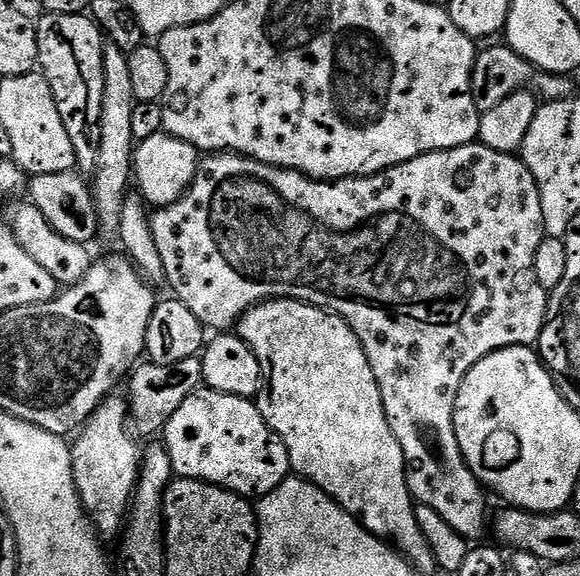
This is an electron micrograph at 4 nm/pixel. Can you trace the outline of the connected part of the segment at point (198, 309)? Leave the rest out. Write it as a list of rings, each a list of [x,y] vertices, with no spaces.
[[[476,140],[467,146],[458,146],[452,150],[422,154],[405,164],[397,164],[393,168],[383,170],[380,174],[370,174],[368,178],[341,178],[338,182],[321,182],[307,178],[296,170],[281,170],[277,166],[267,166],[263,162],[230,152],[215,152],[200,161],[199,168],[195,171],[194,182],[199,184],[199,190],[203,190],[203,194],[195,194],[195,198],[191,198],[191,210],[195,210],[199,218],[203,218],[203,210],[207,210],[207,202],[211,202],[211,198],[215,198],[219,206],[243,206],[243,208],[219,210],[219,214],[215,214],[215,218],[207,218],[207,222],[191,222],[191,226],[183,226],[183,238],[179,238],[179,242],[159,242],[159,234],[171,234],[171,230],[175,230],[175,226],[171,226],[171,214],[187,214],[187,206],[179,206],[175,202],[152,213],[151,231],[157,250],[161,254],[164,279],[174,292],[172,295],[183,302],[185,308],[193,312],[193,316],[197,316],[203,327],[208,331],[215,330],[211,332],[230,331],[246,310],[272,298],[292,298],[298,302],[307,302],[310,306],[321,306],[324,310],[342,316],[361,340],[365,356],[373,368],[373,376],[377,376],[381,400],[387,413],[387,423],[393,436],[397,436],[405,456],[407,487],[411,489],[412,499],[420,506],[433,508],[433,512],[437,512],[437,516],[447,521],[462,538],[474,540],[481,537],[483,529],[486,526],[488,529],[489,526],[488,495],[467,467],[461,448],[457,444],[453,428],[457,392],[461,392],[461,384],[469,368],[473,368],[473,364],[477,364],[493,352],[510,346],[534,347],[538,343],[543,327],[547,324],[549,292],[541,288],[535,275],[537,248],[541,248],[545,237],[541,196],[538,194],[537,180],[523,159],[515,154],[493,152],[493,148]]]

